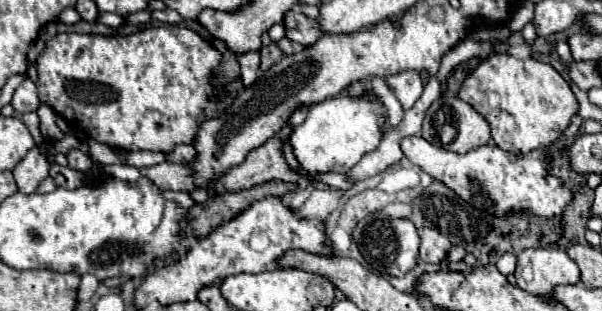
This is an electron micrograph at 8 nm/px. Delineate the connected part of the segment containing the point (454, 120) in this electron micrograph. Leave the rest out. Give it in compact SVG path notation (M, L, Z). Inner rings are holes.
M444 95L444 97L436 99L428 107L428 111L424 115L424 123L422 123L422 137L426 141L430 141L432 145L438 145L438 147L442 147L446 151L468 153L468 151L474 151L474 149L478 149L478 147L482 147L482 145L486 145L490 141L490 127L486 123L486 119L478 111L474 111L468 103L464 103L458 97ZM446 127L454 129L452 139L448 139L448 141L442 139L442 129L446 129Z

